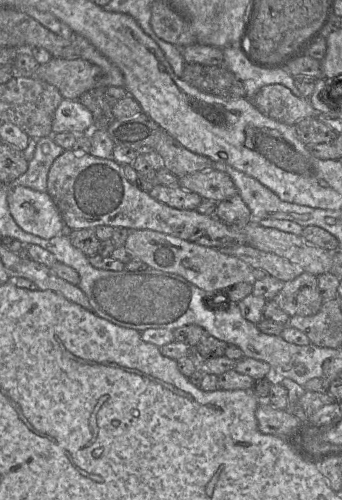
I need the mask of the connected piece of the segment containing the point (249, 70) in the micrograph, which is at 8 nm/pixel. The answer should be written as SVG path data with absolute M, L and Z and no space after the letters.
M228 46L223 49L222 66L234 73L243 83L245 89L244 98L252 98L263 86L270 84L282 84L290 91L301 97L300 92L294 85L294 77L282 67L266 67L254 62L238 46Z

